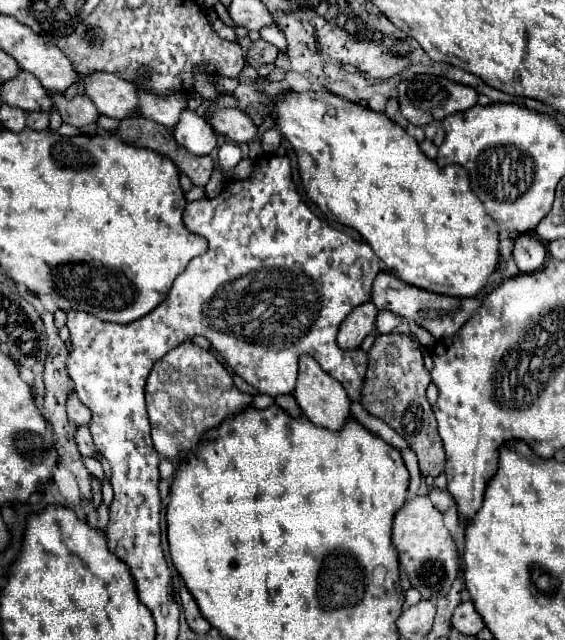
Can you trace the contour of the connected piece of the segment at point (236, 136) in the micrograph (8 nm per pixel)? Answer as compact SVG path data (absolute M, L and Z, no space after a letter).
M216 108L212 114L206 114L206 122L214 132L234 142L250 142L256 136L256 126L238 108Z

